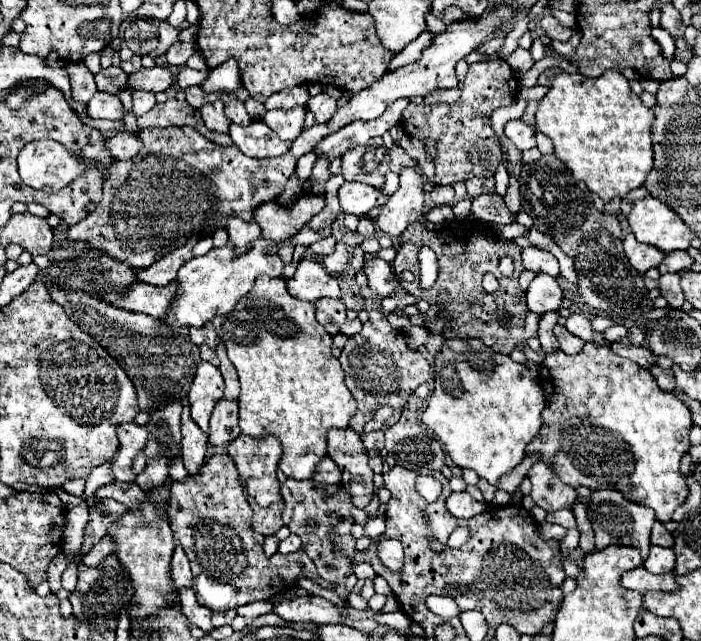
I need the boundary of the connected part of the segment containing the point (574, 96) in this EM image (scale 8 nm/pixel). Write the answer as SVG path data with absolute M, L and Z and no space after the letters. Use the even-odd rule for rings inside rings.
M605 70L599 78L589 78L583 74L555 74L547 96L537 108L537 130L553 140L555 156L571 170L577 180L583 180L587 188L607 204L615 196L625 198L633 188L643 186L647 174L653 170L653 110L643 106L641 98L631 90L629 80L623 78L619 70Z

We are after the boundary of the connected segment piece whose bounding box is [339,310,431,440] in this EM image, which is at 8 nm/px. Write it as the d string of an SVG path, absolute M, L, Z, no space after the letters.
M371 310L369 320L363 324L363 330L349 338L349 342L345 344L339 356L339 362L345 370L345 384L351 390L353 398L357 400L357 410L359 410L351 418L349 426L363 440L367 438L363 426L377 404L389 404L399 418L407 398L415 392L419 384L431 378L431 364L425 360L425 356L419 350L409 348L405 342L405 336L399 330L391 328L387 314L379 310Z

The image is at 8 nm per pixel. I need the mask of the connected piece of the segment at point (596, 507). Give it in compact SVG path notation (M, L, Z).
M595 490L589 502L589 512L587 512L593 530L595 530L595 546L597 550L603 550L607 546L633 546L641 550L641 558L645 560L649 554L649 534L651 534L651 526L655 520L655 512L651 508L639 506L635 502L627 502L627 498L623 498L623 494L619 494L617 490Z

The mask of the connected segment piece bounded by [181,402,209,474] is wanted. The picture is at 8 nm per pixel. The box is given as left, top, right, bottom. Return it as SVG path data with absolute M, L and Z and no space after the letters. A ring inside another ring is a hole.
M185 402L183 406L183 414L181 414L181 448L183 448L183 464L187 468L187 472L195 474L199 472L199 468L205 462L205 452L207 452L207 436L201 432L201 428L193 422L191 414L189 414L189 404Z

